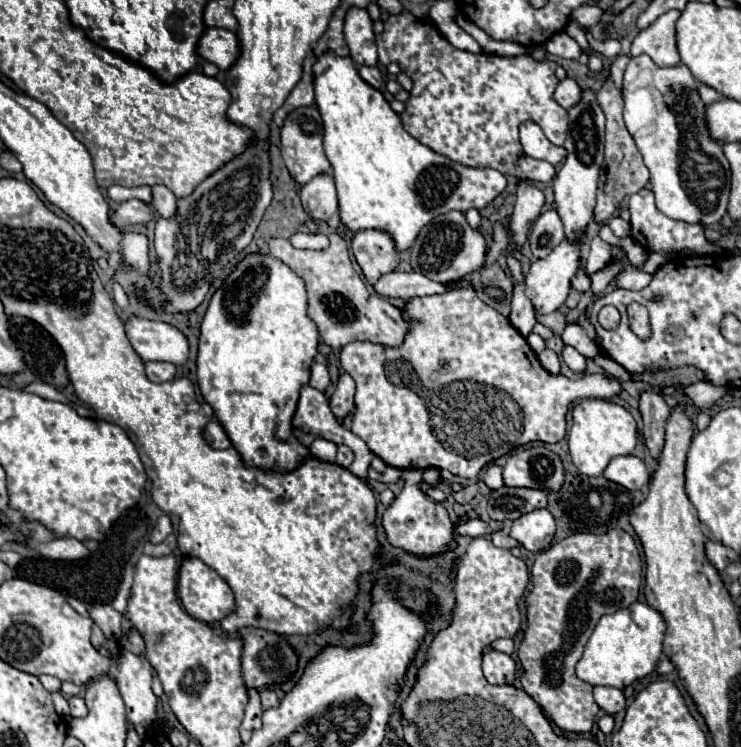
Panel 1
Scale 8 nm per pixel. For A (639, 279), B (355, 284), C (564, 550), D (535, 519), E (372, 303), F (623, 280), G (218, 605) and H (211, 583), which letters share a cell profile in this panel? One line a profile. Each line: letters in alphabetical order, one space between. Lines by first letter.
A F
B E
C
D
G H

